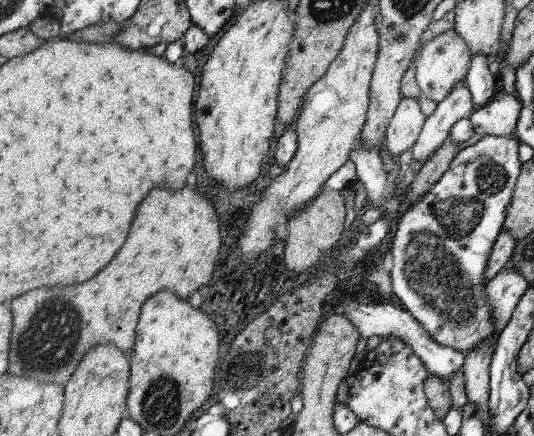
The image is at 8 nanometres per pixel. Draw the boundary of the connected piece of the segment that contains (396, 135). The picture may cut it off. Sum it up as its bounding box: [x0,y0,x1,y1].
[387,97,426,157]

